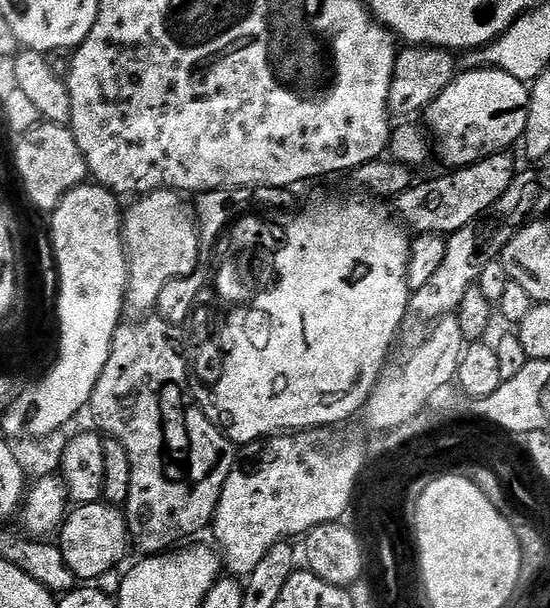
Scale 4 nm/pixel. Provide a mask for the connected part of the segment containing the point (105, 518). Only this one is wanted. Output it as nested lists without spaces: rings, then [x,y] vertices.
[[[77,505],[74,510],[74,513],[72,510],[66,516],[59,530],[59,544],[65,566],[70,569],[74,578],[81,583],[93,583],[105,571],[118,568],[125,552],[130,552],[129,527],[124,512],[111,505]]]

